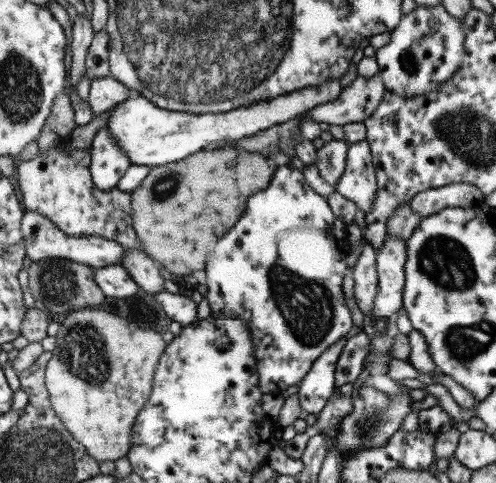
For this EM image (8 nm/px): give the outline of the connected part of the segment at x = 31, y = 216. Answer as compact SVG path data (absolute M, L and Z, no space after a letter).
M28 210L23 218L23 241L29 259L40 262L49 258L67 258L79 263L84 263L94 268L102 268L107 265L119 265L124 261L125 247L118 242L107 240L99 236L69 236L48 217Z

